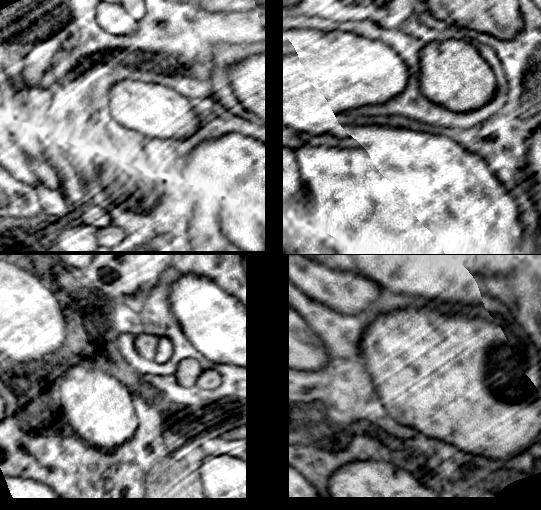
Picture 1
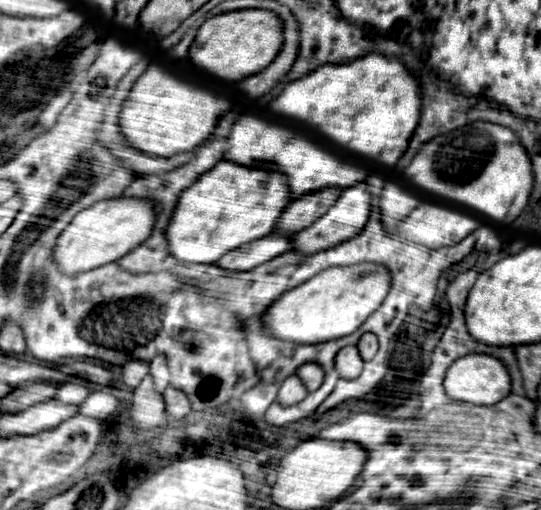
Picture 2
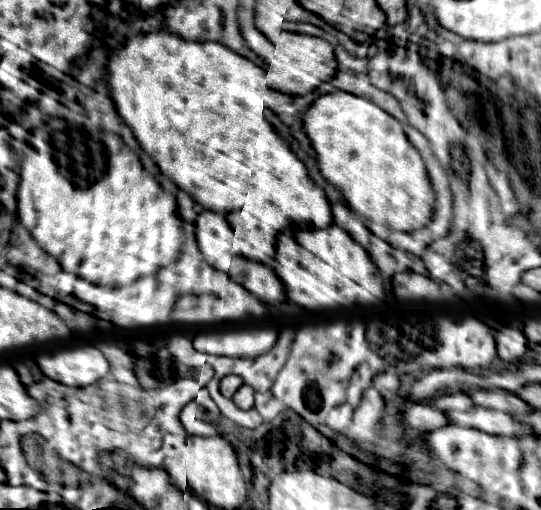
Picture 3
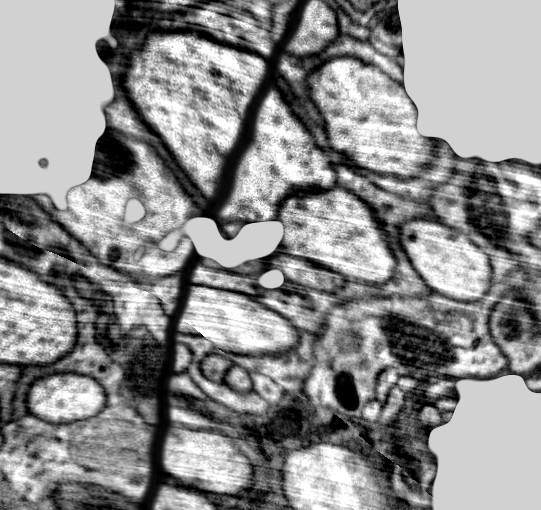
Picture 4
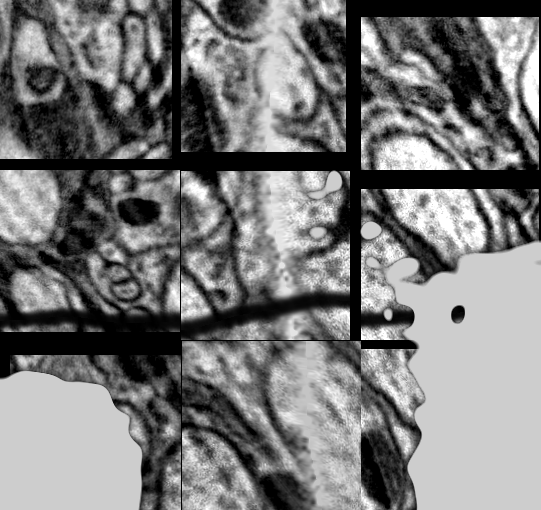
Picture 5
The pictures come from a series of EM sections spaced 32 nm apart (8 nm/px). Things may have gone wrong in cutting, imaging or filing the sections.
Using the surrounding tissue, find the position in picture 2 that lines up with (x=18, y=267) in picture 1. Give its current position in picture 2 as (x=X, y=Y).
(x=155, y=471)

